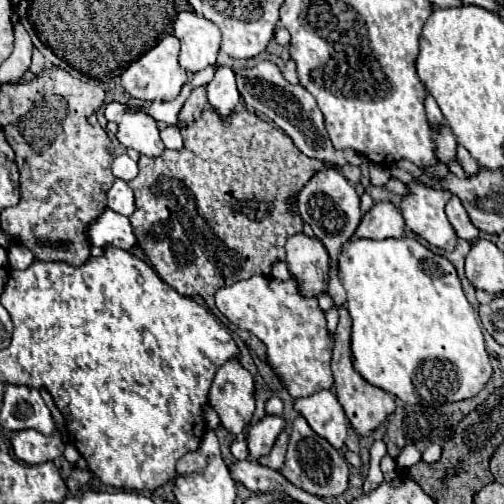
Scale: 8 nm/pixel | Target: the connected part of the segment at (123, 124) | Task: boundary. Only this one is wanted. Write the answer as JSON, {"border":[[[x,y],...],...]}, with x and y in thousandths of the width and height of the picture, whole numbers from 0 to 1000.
{"border":[[[234,202],[210,206],[206,226],[214,242],[234,246],[230,274],[238,286],[246,286],[250,294],[266,294],[294,313],[321,310],[325,286],[317,278],[317,258],[298,230],[278,222],[250,222],[250,214]]]}

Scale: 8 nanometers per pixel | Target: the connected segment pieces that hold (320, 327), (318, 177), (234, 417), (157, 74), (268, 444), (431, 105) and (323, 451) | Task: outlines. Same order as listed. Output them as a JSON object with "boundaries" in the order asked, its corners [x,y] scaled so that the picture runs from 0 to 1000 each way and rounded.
{"boundaries":[[[[500,548],[429,579],[429,611],[472,651],[516,671],[532,690],[532,718],[548,746],[567,762],[579,790],[619,786],[635,774],[659,774],[655,738],[659,675],[647,655],[647,631],[627,591],[603,591],[583,552],[552,560],[540,548]]],[[[643,333],[631,345],[619,349],[619,357],[603,369],[603,377],[595,377],[591,385],[591,417],[595,429],[607,444],[619,448],[627,472],[643,484],[647,500],[655,504],[659,516],[659,544],[655,544],[655,575],[651,583],[659,587],[663,611],[675,611],[687,599],[687,579],[679,575],[675,563],[675,544],[671,544],[671,508],[683,484],[690,484],[690,476],[702,468],[714,437],[718,437],[718,421],[714,421],[714,389],[702,377],[702,369],[671,341],[659,333]]],[[[472,714],[444,722],[421,758],[413,782],[417,806],[433,817],[440,845],[476,861],[504,821],[504,754]]],[[[341,67],[325,71],[302,99],[294,99],[286,111],[278,111],[266,127],[258,127],[238,147],[238,175],[246,183],[254,183],[262,194],[290,198],[290,202],[337,202],[337,198],[345,198],[373,159],[369,139],[353,127],[353,103],[357,103],[353,75]]],[[[528,825],[524,833],[516,833],[508,845],[496,849],[492,857],[492,889],[496,889],[496,909],[512,913],[516,905],[532,901],[552,869],[552,861],[560,857],[560,849],[567,845],[560,825]]],[[[849,187],[849,194],[845,194],[845,226],[849,226],[849,242],[857,246],[857,250],[873,250],[873,246],[881,246],[881,230],[877,230],[877,222],[873,222],[873,214],[865,210],[865,198]]],[[[591,825],[579,841],[571,901],[567,901],[563,929],[556,937],[583,964],[591,964],[623,984],[635,984],[635,988],[675,984],[690,968],[690,917],[683,913],[679,897],[671,897],[663,885],[655,885],[627,857],[615,861],[615,845],[599,825]]]]}

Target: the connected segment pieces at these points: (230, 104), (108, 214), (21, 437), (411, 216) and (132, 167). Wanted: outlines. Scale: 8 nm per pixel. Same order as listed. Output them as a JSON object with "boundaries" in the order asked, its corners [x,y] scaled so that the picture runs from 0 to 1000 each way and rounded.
{"boundaries":[[[[433,131],[425,159],[409,171],[409,179],[413,179],[413,206],[448,242],[476,206],[476,187],[468,179],[468,155],[460,135]]],[[[206,417],[198,429],[198,440],[183,448],[183,484],[187,488],[226,488],[238,496],[258,496],[270,488],[270,472],[262,464],[258,437],[242,425],[230,425],[226,417]]],[[[44,853],[44,857],[28,857],[24,889],[28,901],[52,921],[87,921],[123,905],[127,869],[123,857],[87,865],[71,853]]],[[[837,361],[810,365],[813,385],[798,397],[798,429],[806,448],[841,472],[849,484],[873,496],[901,496],[905,492],[905,464],[897,464],[897,448],[881,425],[881,409],[897,385],[889,377],[857,377]]],[[[238,306],[226,313],[226,325],[222,325],[222,341],[230,353],[246,357],[246,361],[258,361],[262,353],[270,353],[274,345],[274,325],[254,310],[254,306]]]]}

